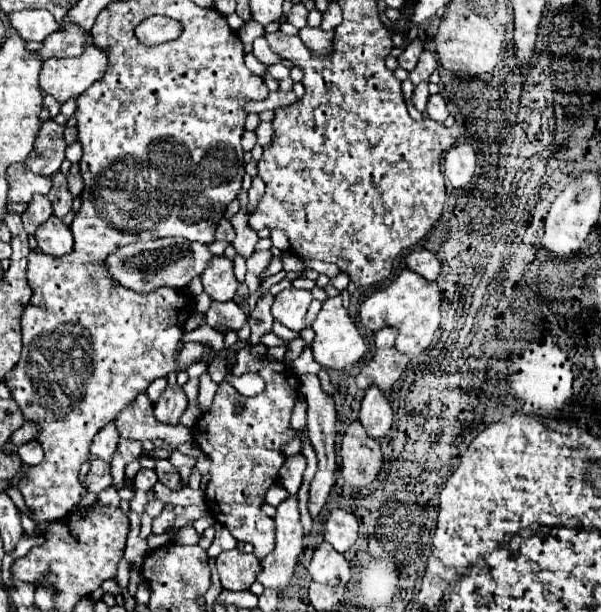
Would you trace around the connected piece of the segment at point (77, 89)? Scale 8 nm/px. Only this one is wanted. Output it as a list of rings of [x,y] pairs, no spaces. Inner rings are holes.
[[[88,38],[84,54],[78,58],[48,58],[44,60],[44,66],[40,70],[40,88],[54,96],[58,104],[64,104],[70,98],[78,98],[88,86],[92,86],[106,70],[106,52],[96,48],[92,44],[92,38]]]

